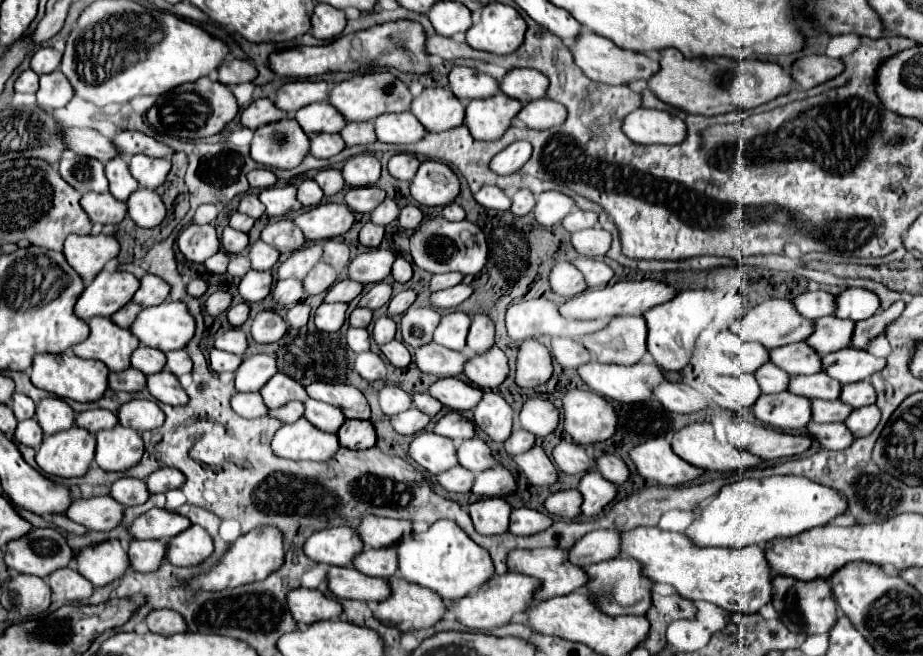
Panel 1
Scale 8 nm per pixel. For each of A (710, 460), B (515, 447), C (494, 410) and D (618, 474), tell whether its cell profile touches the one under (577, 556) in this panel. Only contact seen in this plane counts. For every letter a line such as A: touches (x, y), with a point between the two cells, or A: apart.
A: apart
B: apart
C: apart
D: apart

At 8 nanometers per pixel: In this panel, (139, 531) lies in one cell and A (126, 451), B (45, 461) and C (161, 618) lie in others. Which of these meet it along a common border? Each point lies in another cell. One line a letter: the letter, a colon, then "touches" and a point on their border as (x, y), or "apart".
A: apart
B: apart
C: apart

